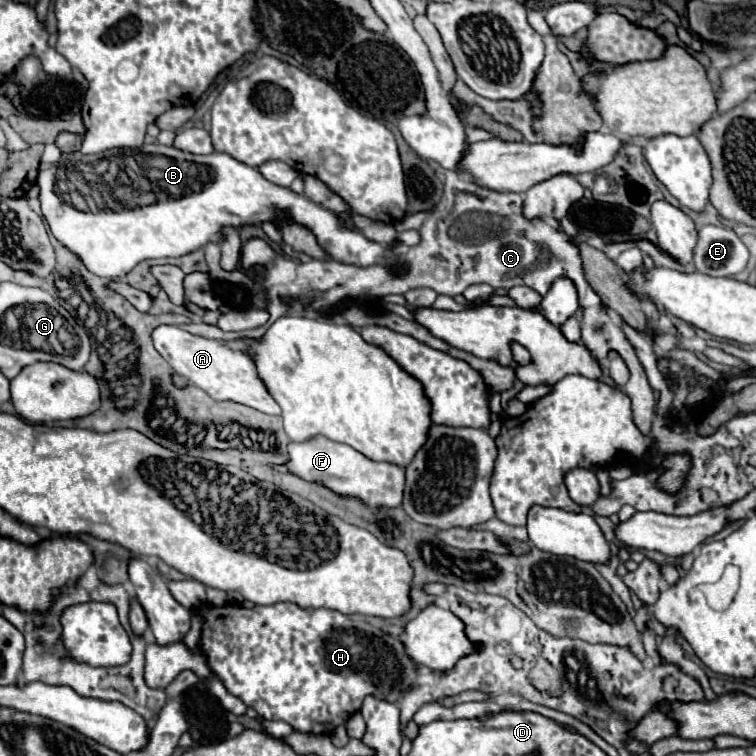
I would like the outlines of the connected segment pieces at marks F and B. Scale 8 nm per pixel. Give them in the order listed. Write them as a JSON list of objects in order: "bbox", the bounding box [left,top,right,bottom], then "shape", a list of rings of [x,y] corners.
[{"bbox":[273,437,405,507],"shape":[[[311,437],[303,443],[289,443],[287,445],[287,461],[281,465],[273,465],[273,471],[291,473],[305,481],[319,483],[335,495],[341,497],[357,497],[367,507],[399,507],[403,499],[403,485],[405,485],[405,469],[393,463],[375,463],[365,455],[357,453],[349,445],[333,443],[325,437]]]},{"bbox":[37,143,393,279],"shape":[[[159,143],[143,145],[139,161],[133,159],[133,155],[125,155],[125,161],[133,161],[135,181],[131,181],[127,165],[123,169],[117,165],[113,187],[107,185],[105,189],[107,199],[93,201],[89,193],[89,163],[101,157],[103,155],[81,153],[71,153],[69,157],[63,155],[57,165],[41,165],[37,177],[41,187],[41,211],[49,221],[53,235],[99,277],[121,279],[145,259],[183,257],[201,249],[209,241],[221,243],[223,227],[239,229],[261,223],[273,223],[277,229],[289,221],[307,227],[325,253],[339,263],[369,267],[393,253],[391,245],[367,239],[337,213],[313,203],[289,187],[267,181],[259,169],[239,163],[227,153],[193,155]]]}]

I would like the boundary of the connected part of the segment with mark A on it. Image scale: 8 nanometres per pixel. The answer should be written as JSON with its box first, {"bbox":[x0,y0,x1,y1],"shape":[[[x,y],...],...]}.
{"bbox":[151,325,281,415],"shape":[[[175,325],[155,327],[151,333],[151,339],[153,339],[153,347],[173,367],[175,373],[185,377],[191,385],[203,389],[215,401],[233,401],[267,415],[281,415],[279,405],[267,393],[263,381],[257,377],[251,357],[243,349],[235,349],[217,339],[205,339],[205,337],[193,335]]]}

